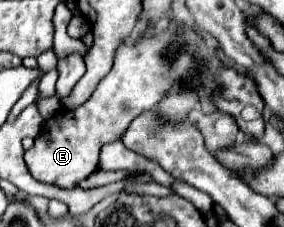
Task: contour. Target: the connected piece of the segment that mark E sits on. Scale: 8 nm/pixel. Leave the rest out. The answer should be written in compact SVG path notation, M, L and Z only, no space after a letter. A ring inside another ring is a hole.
M170 20L168 26L158 32L148 26L148 36L140 36L134 44L120 44L116 48L112 70L100 80L98 88L86 104L76 110L60 108L54 118L50 118L36 138L34 146L24 152L30 174L46 184L56 184L60 188L74 188L76 182L88 178L98 170L98 152L106 142L120 140L122 132L130 122L144 110L154 108L172 88L196 88L200 98L210 98L218 112L230 114L242 132L258 138L264 134L264 102L256 92L256 82L248 76L236 72L236 68L220 66L216 58L216 48L208 40L188 28L188 36L182 34L182 24ZM208 68L208 70L194 70Z

